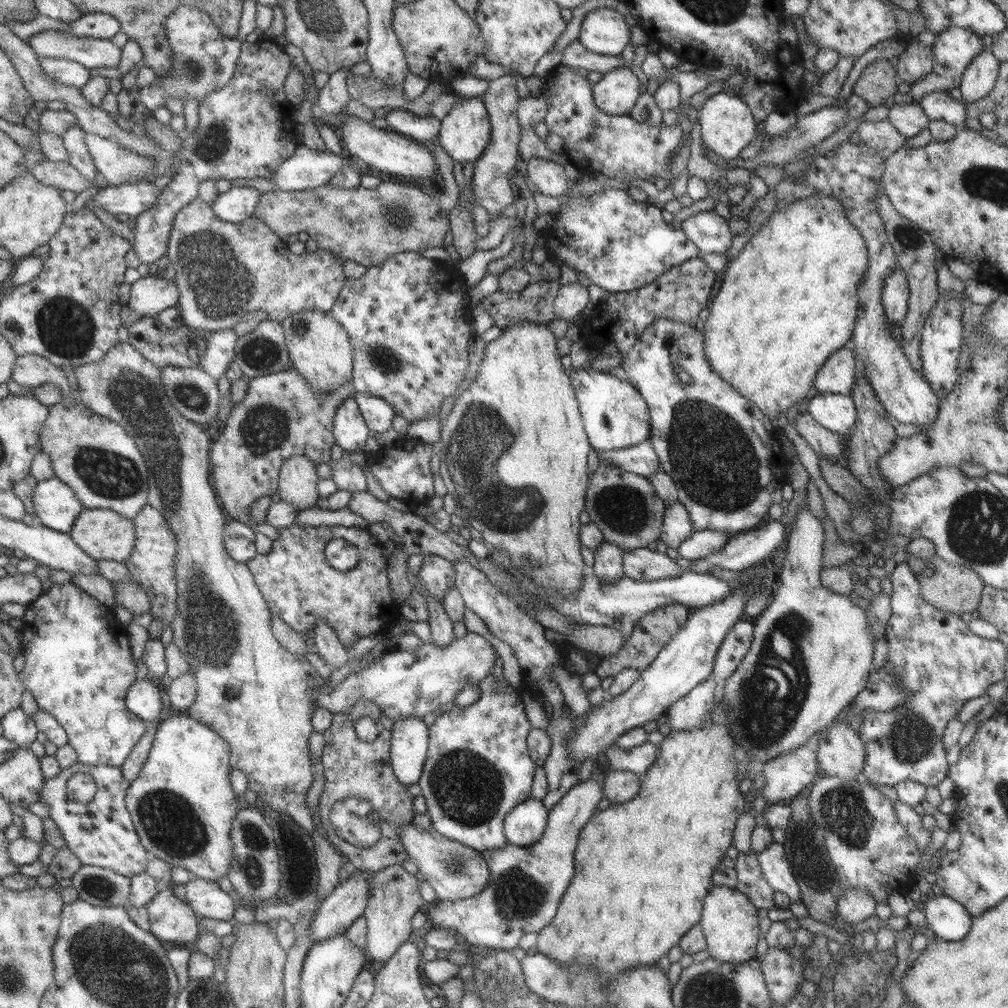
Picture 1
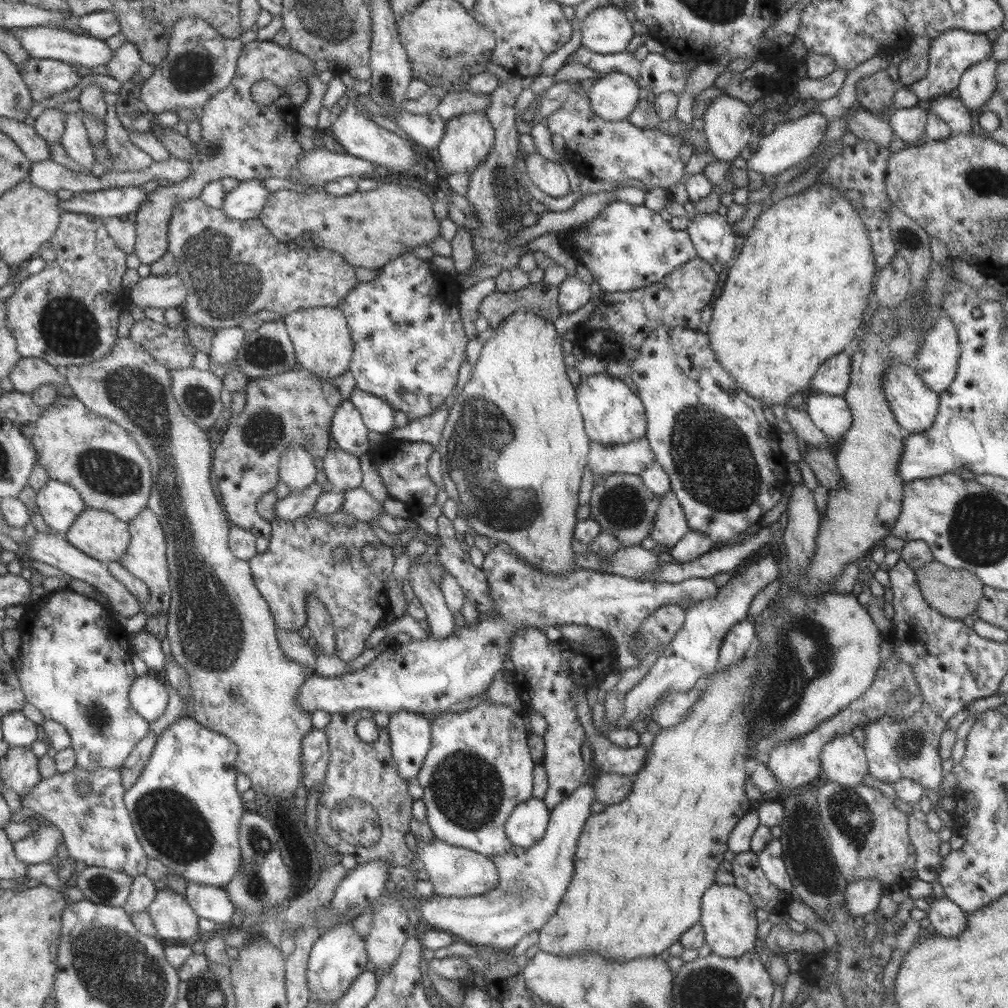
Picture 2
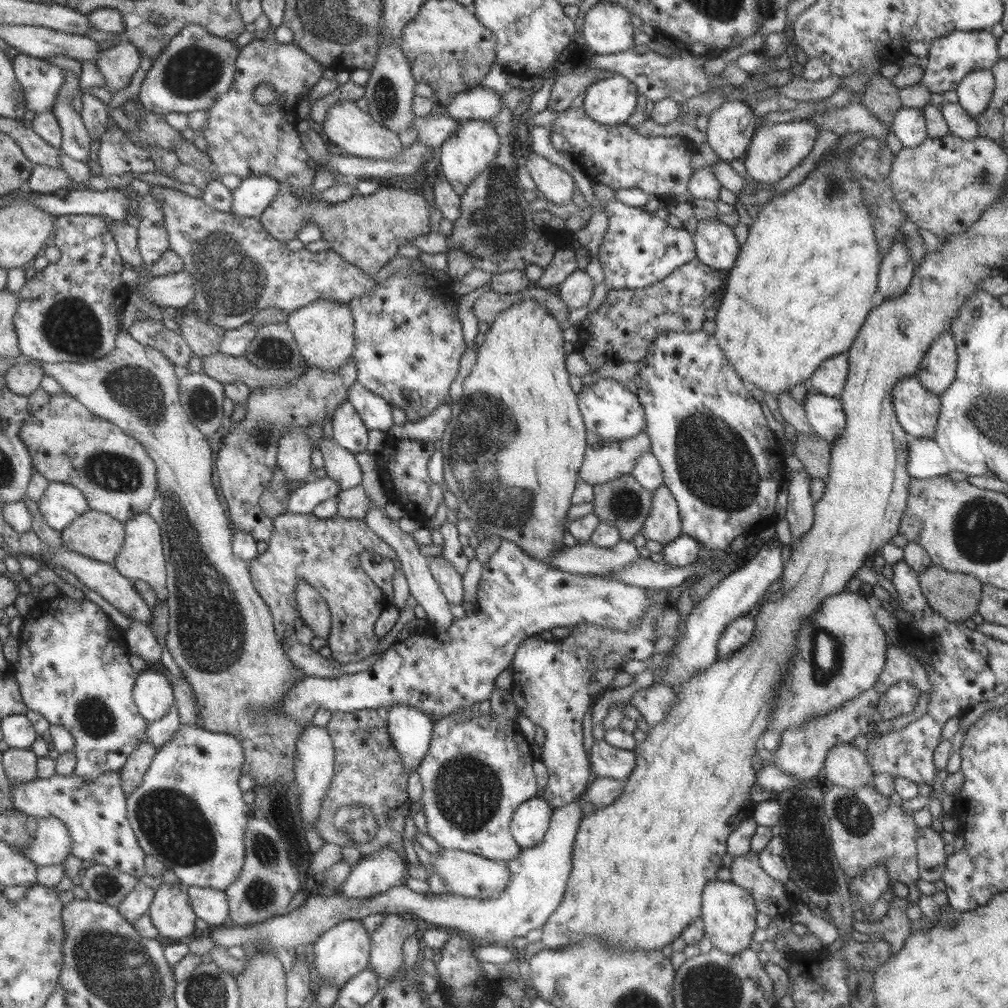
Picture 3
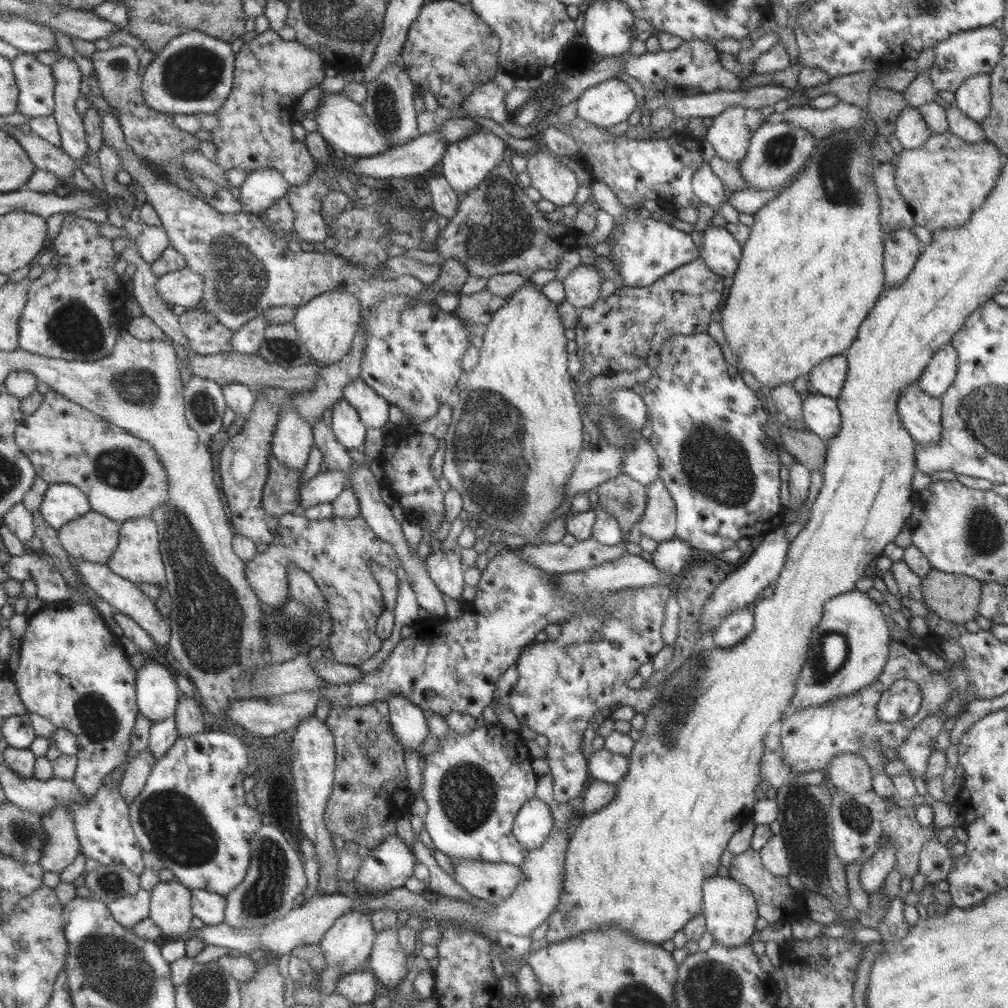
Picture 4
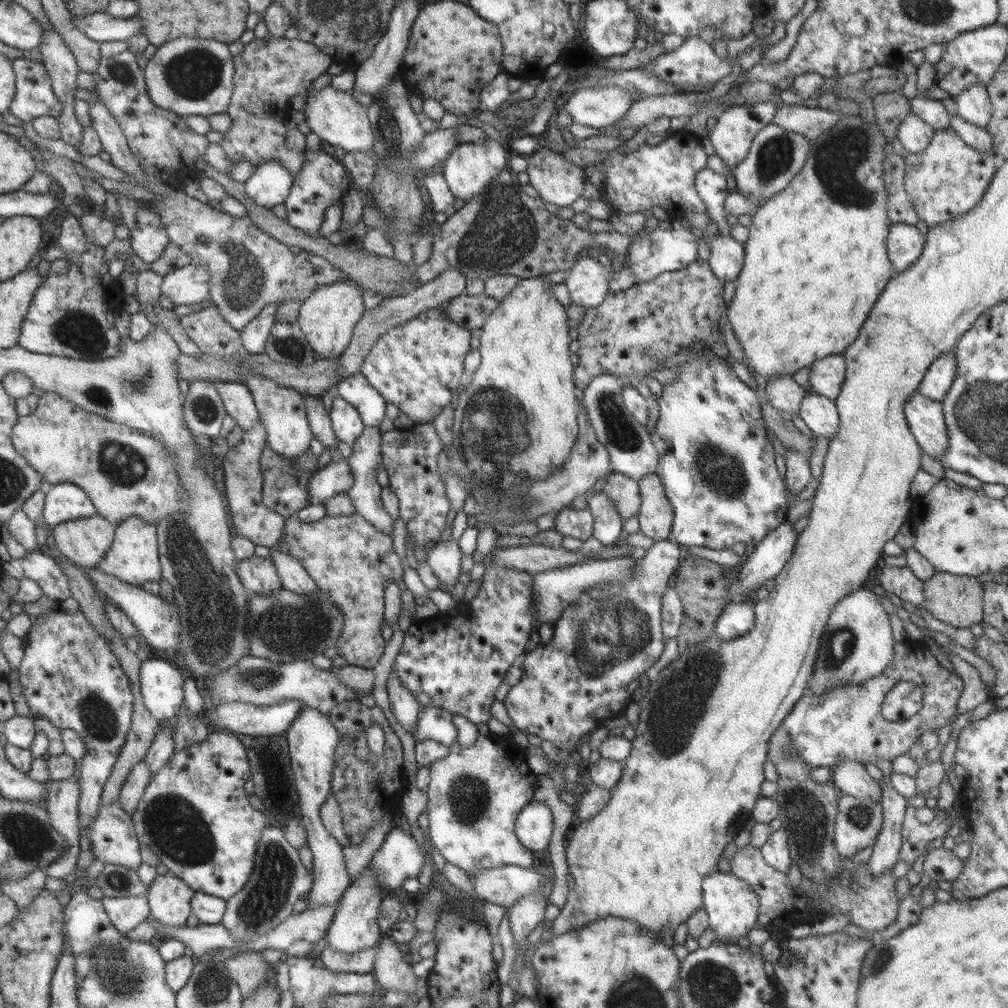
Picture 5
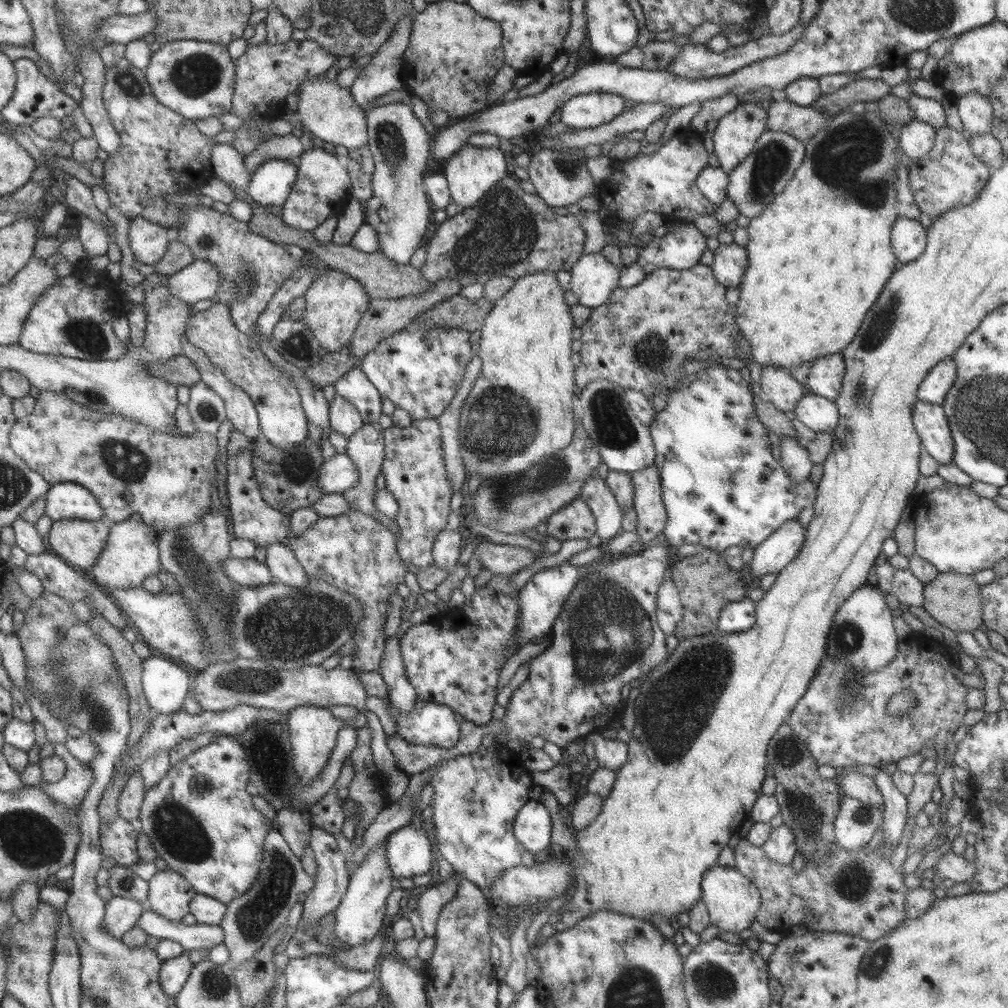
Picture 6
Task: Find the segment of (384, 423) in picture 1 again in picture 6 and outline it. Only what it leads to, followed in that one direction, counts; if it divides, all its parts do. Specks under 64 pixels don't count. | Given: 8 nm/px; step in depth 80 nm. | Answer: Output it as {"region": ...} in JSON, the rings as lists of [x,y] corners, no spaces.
{"region":[[[358,367],[347,371],[333,384],[335,392],[348,400],[358,411],[362,422],[377,422],[382,396]]]}

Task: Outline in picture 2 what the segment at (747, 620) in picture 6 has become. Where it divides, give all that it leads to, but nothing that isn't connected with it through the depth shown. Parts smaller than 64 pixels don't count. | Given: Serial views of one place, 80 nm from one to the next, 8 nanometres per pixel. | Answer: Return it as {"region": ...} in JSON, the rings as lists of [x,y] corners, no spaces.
{"region":[[[739,621],[723,637],[718,652],[719,670],[755,652],[757,645],[756,621]]]}

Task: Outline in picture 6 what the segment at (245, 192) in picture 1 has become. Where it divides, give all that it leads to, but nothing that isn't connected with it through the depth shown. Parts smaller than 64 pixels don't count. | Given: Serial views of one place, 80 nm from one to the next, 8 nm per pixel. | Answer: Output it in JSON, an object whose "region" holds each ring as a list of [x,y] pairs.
{"region":[[[266,159],[250,173],[247,194],[259,204],[282,206],[297,176],[295,161]]]}

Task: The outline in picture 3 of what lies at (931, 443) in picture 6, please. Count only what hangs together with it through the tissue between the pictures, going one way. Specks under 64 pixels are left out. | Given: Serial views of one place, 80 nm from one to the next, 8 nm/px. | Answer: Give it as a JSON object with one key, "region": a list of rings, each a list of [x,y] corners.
{"region":[[[915,374],[893,385],[892,405],[899,426],[909,439],[933,438],[940,398],[927,392]]]}

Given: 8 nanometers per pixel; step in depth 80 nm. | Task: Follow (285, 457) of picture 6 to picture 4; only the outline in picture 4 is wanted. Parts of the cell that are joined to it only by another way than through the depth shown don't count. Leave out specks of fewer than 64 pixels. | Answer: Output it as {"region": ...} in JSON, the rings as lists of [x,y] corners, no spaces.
{"region":[[[273,455],[267,457],[268,473],[262,488],[261,506],[269,515],[276,517],[298,511],[299,477],[301,472],[292,471]]]}

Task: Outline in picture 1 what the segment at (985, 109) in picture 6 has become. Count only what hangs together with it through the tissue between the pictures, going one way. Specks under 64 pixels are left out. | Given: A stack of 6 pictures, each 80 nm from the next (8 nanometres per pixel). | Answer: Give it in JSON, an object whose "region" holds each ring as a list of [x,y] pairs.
{"region":[[[982,50],[967,65],[958,87],[964,103],[975,102],[989,94],[998,75],[999,63],[992,52]]]}

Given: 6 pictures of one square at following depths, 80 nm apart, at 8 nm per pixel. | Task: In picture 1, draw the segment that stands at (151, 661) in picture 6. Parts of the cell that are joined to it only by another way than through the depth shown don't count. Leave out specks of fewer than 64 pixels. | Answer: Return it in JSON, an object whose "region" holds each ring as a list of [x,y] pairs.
{"region":[[[153,679],[135,680],[126,692],[126,707],[128,711],[144,722],[156,719],[161,712],[161,694]]]}

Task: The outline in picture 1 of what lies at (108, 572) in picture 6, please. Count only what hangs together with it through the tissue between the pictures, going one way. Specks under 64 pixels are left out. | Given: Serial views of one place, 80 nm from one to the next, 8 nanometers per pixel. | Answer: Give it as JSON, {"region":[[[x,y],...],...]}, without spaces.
{"region":[[[145,503],[141,510],[132,518],[135,531],[135,542],[122,564],[132,578],[144,589],[149,601],[148,613],[156,619],[170,626],[175,614],[175,577],[173,576],[173,562],[175,562],[175,539],[169,527],[159,514],[159,511]]]}

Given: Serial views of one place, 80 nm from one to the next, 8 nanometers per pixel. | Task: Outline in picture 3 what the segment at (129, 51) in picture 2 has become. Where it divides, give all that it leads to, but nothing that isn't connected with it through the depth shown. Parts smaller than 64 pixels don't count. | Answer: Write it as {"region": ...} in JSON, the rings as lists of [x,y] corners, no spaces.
{"region":[[[126,40],[99,51],[94,65],[105,81],[104,90],[113,95],[127,88],[131,76],[140,66],[141,54]]]}

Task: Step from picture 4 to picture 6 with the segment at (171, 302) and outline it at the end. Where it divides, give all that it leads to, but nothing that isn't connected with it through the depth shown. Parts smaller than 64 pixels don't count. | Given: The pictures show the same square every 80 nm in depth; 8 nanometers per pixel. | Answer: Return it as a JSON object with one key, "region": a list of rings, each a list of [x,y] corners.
{"region":[[[194,260],[168,275],[167,292],[189,305],[201,300],[214,300],[219,289],[219,271],[207,261]]]}

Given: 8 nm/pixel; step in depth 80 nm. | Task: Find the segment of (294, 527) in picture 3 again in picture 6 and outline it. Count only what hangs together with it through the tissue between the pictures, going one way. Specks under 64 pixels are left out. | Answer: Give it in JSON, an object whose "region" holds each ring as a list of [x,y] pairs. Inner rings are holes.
{"region":[[[347,510],[339,516],[319,517],[299,536],[292,536],[288,531],[285,542],[307,576],[324,580],[359,599],[364,619],[356,624],[350,638],[355,641],[351,669],[377,671],[384,651],[383,627],[390,596],[396,592],[397,584],[403,583],[403,576],[408,571],[408,565],[398,558],[393,533],[371,515]],[[227,557],[227,560],[223,560],[221,563],[221,569],[231,582],[237,582],[239,586],[258,587],[275,581],[265,564],[257,563],[254,558]]]}

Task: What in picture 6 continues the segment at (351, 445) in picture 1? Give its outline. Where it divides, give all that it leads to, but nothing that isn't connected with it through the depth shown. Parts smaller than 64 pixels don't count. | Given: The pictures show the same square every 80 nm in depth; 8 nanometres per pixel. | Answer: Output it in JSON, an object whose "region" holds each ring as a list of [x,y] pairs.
{"region":[[[337,393],[328,402],[328,418],[331,431],[345,438],[351,438],[351,434],[359,430],[363,424],[359,411]]]}

